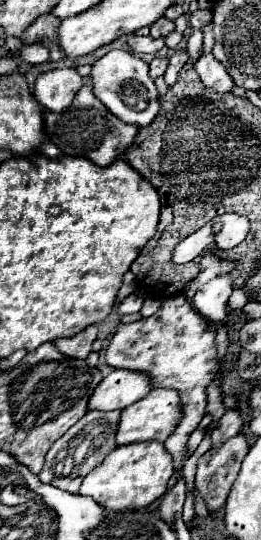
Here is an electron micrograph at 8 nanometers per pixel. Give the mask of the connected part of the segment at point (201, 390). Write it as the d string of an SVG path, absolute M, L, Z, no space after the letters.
M183 294L175 298L167 298L163 306L149 318L141 318L131 324L121 324L117 334L107 346L105 360L113 368L127 368L147 372L153 378L153 388L173 388L179 392L183 406L183 420L177 430L165 440L167 452L173 456L175 468L183 468L185 446L189 434L197 428L201 418L205 416L207 406L207 386L215 376L215 330L213 326L193 308Z

